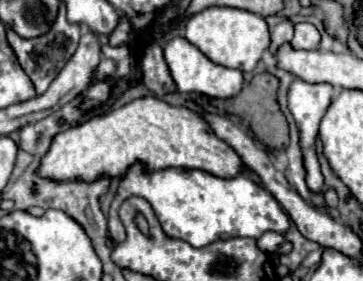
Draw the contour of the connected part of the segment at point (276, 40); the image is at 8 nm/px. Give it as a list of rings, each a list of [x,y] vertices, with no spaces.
[[[280,22],[274,30],[272,30],[272,44],[270,44],[270,54],[276,56],[278,48],[286,42],[292,40],[292,34],[294,34],[294,26],[290,22]]]

